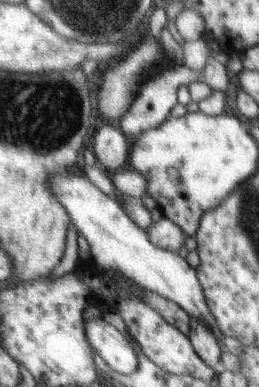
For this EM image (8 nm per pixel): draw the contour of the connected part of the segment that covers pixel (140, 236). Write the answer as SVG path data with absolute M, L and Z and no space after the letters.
M77 171L55 176L53 189L70 211L73 224L88 240L94 260L103 270L119 273L120 277L132 284L177 302L191 319L205 322L220 341L223 335L218 331L216 321L207 307L198 274L185 259L152 243L149 232L133 223L119 203L103 193L84 173Z

